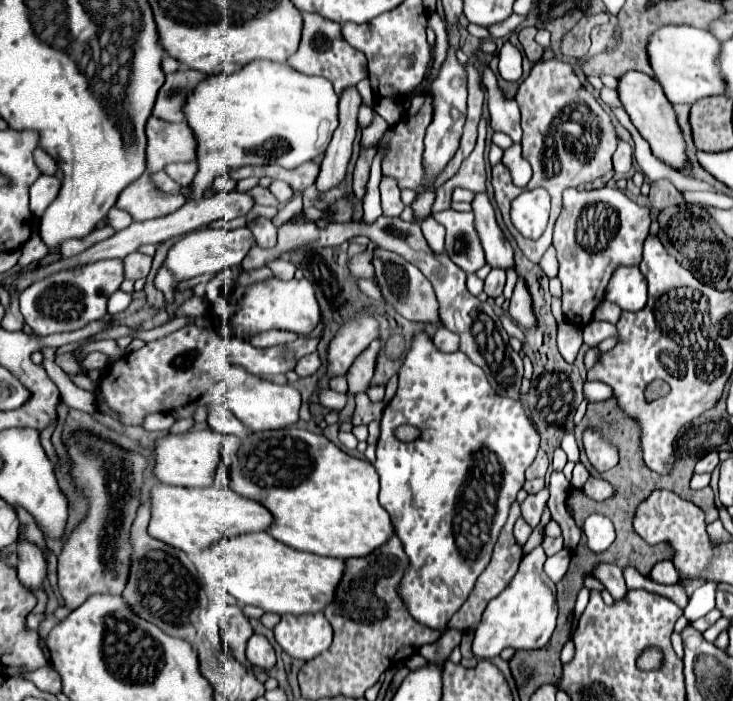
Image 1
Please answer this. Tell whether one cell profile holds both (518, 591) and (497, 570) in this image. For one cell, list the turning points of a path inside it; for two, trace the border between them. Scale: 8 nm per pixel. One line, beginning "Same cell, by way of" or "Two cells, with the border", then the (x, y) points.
Two cells, with the border (476, 627), (482, 620), (487, 604), (493, 598), (499, 596), (507, 586), (510, 586), (522, 557)

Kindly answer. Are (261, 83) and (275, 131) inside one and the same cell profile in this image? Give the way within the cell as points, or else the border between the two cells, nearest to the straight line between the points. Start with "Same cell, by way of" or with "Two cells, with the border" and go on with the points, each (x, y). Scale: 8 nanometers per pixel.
Same cell, by way of (263, 107)

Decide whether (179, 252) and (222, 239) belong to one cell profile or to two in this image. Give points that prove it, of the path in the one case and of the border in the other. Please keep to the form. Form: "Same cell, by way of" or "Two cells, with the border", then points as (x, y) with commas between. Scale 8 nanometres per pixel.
Same cell, by way of (195, 248)

